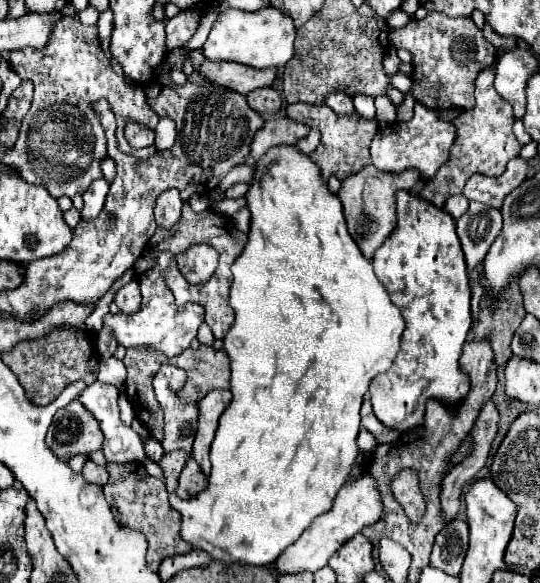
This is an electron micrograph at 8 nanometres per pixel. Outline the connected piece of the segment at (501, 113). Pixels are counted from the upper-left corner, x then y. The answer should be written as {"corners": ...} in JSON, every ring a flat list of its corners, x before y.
{"corners":[[493,62,491,66,487,66,485,70,479,72,477,80,475,80,475,106,471,110,461,110,459,116,453,120,457,138,451,146,449,160,441,166,441,170,433,178,425,180,423,188,417,194,423,200,435,204,437,208,443,208,443,204,449,196,461,194,465,182,473,174,483,174,483,176,503,174,507,162,511,158,515,158,519,154,519,150,523,148,511,130,513,128,513,108,493,88,495,66,497,66,497,62]]}

